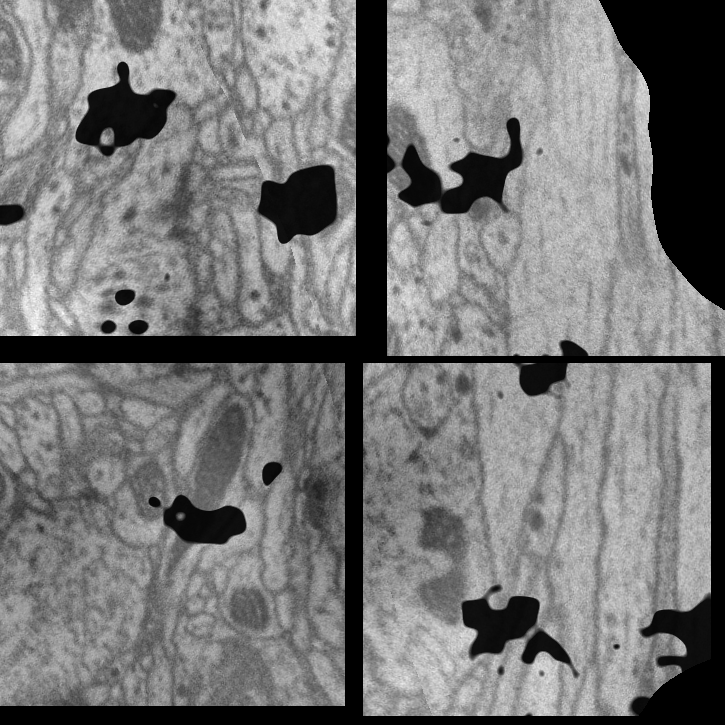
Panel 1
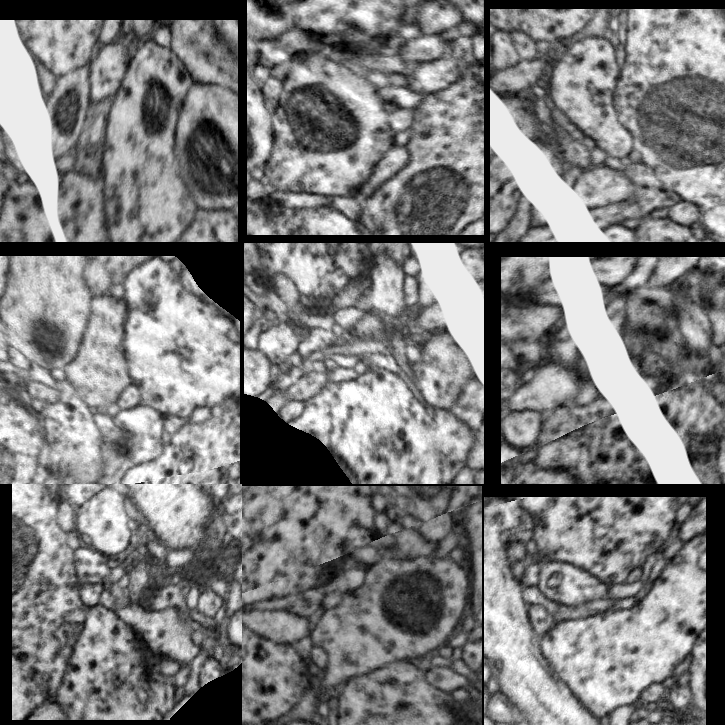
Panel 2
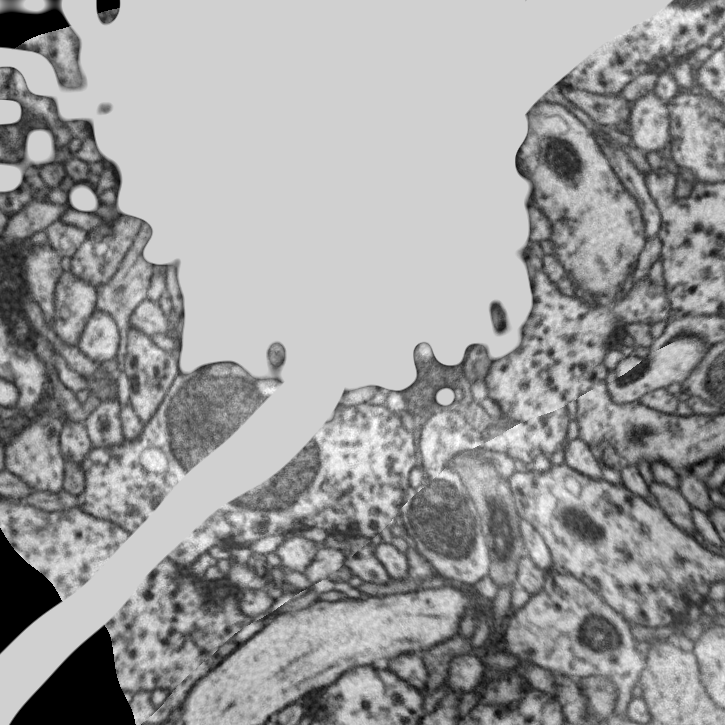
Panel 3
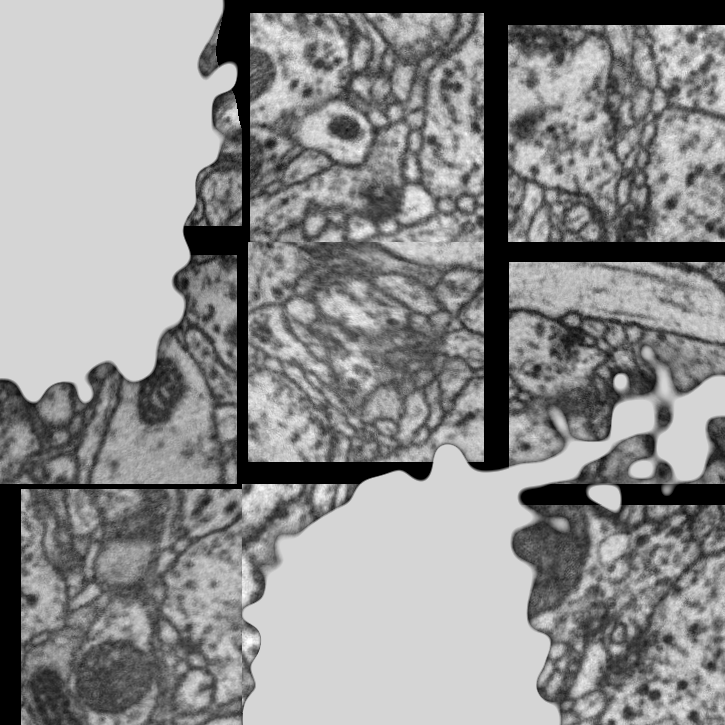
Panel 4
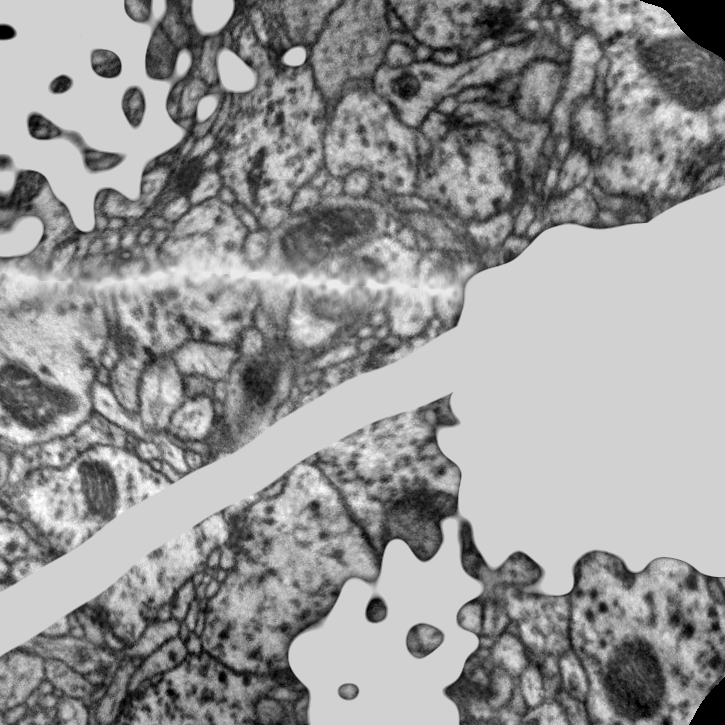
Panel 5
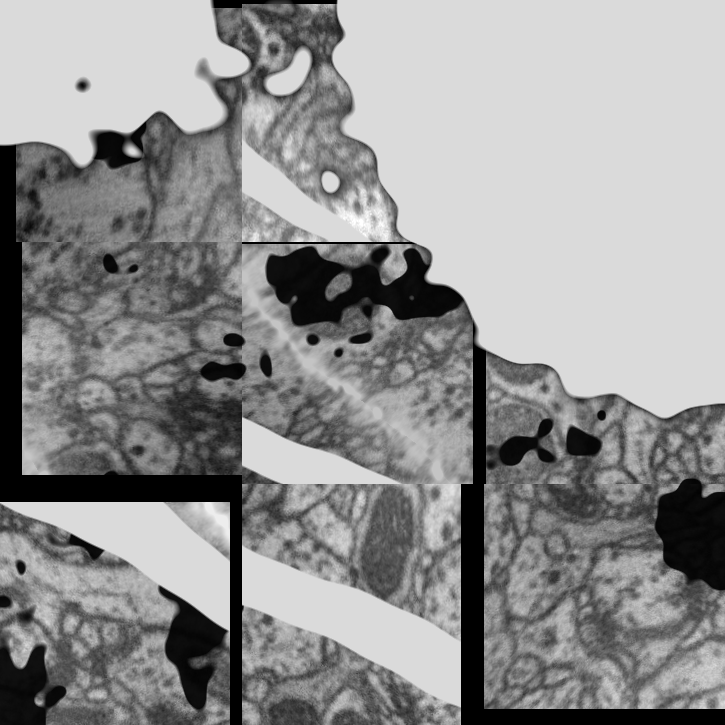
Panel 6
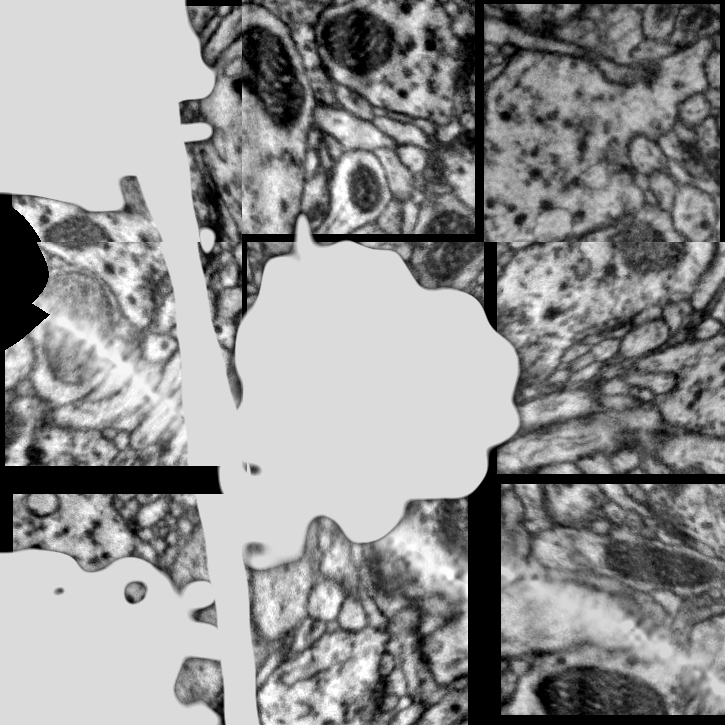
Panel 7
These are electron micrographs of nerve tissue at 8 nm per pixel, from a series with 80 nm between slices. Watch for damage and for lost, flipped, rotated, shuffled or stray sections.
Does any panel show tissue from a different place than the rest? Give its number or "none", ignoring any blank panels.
1

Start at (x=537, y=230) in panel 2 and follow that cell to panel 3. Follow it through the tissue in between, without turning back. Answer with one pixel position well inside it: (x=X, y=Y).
(x=151, y=373)

